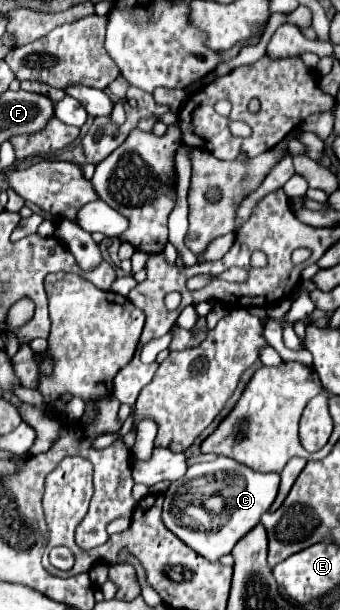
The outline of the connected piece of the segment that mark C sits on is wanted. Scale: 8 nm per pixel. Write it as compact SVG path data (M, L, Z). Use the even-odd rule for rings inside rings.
M224 456L216 458L214 462L198 462L188 468L184 478L172 482L170 488L164 492L166 500L162 520L166 528L172 530L182 542L186 542L194 552L210 562L216 562L222 556L230 554L236 542L242 540L260 522L264 512L268 512L278 494L278 484L280 476L276 472L256 472ZM212 496L220 496L222 506L212 510L202 506ZM190 506L196 506L196 518L192 516ZM200 508L206 510L210 520L198 520Z

